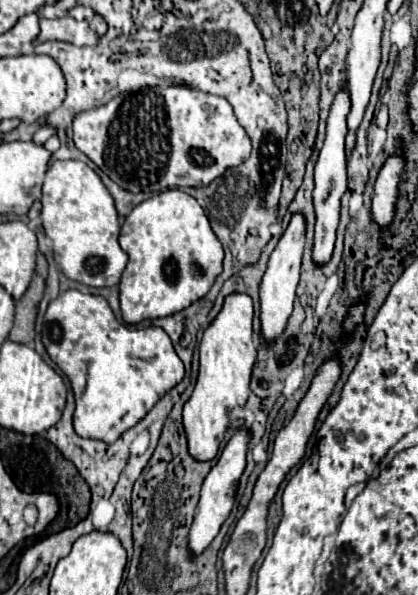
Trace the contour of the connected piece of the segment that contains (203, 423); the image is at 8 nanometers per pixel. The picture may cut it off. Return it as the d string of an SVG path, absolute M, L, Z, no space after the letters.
M234 292L224 298L222 310L204 330L200 340L200 374L190 400L184 404L184 428L188 450L196 460L212 460L218 454L220 442L228 428L230 410L244 406L250 396L250 376L256 362L256 346L252 340L254 306L244 292Z

